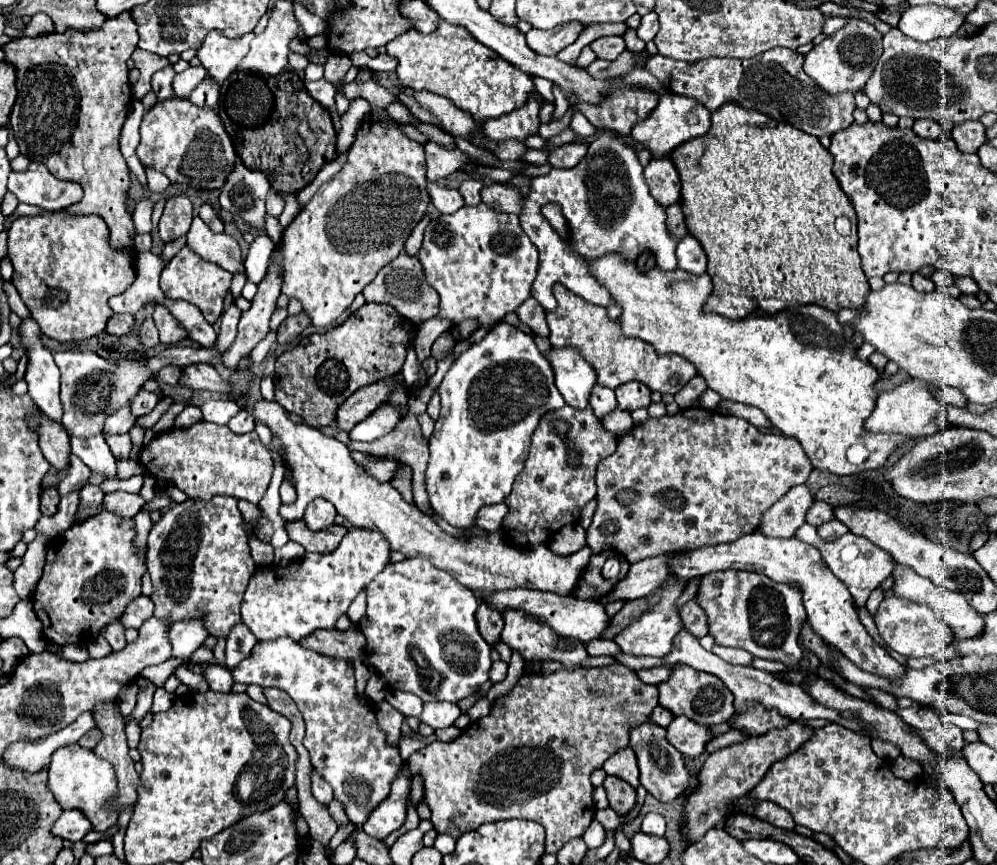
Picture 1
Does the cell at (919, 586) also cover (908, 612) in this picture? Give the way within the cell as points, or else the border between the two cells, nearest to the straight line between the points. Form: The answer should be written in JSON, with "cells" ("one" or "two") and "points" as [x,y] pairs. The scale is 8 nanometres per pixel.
{"cells":"two","points":[[894,596],[930,607],[946,623]]}

